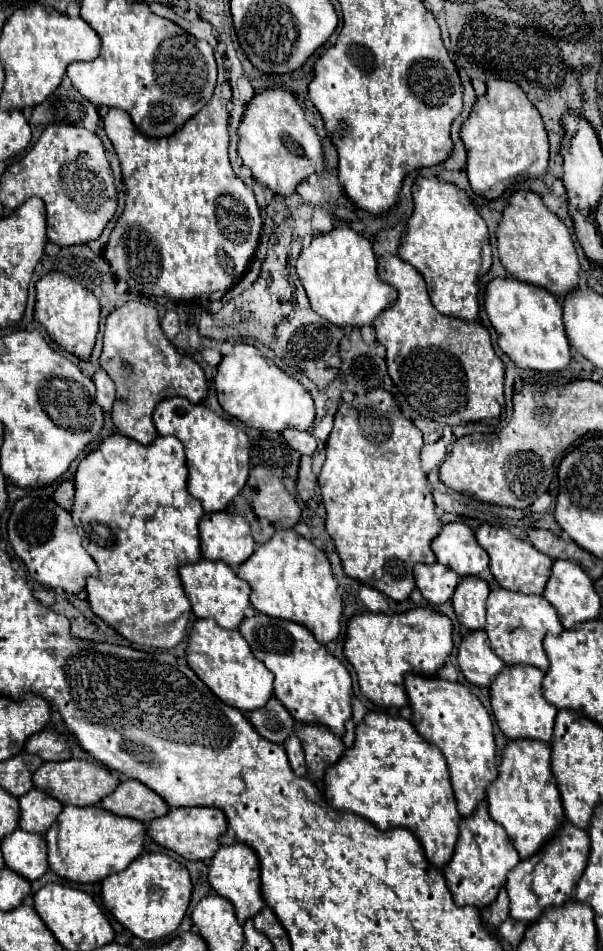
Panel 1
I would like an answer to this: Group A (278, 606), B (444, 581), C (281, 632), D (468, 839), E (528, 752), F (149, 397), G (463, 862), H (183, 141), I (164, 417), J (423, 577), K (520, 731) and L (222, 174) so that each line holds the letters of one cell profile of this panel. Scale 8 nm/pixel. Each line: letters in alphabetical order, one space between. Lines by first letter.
A
B J
C
D G
E
F
H L
I
K

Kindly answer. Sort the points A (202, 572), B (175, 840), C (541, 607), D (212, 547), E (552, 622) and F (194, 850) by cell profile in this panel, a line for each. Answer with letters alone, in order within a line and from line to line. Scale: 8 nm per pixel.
A
B F
C E
D

